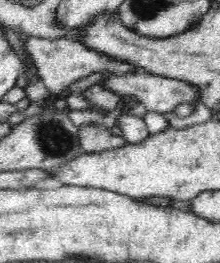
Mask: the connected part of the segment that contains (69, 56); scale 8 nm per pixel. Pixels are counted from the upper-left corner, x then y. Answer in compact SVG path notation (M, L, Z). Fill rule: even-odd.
M28 36L22 43L24 55L34 63L38 76L51 93L60 94L66 91L68 87L87 76L101 72L108 72L111 75L130 75L140 72L140 68L134 68L132 64L120 62L109 55L102 55L93 49L88 49L79 41L70 40L70 38L44 39L34 36Z

